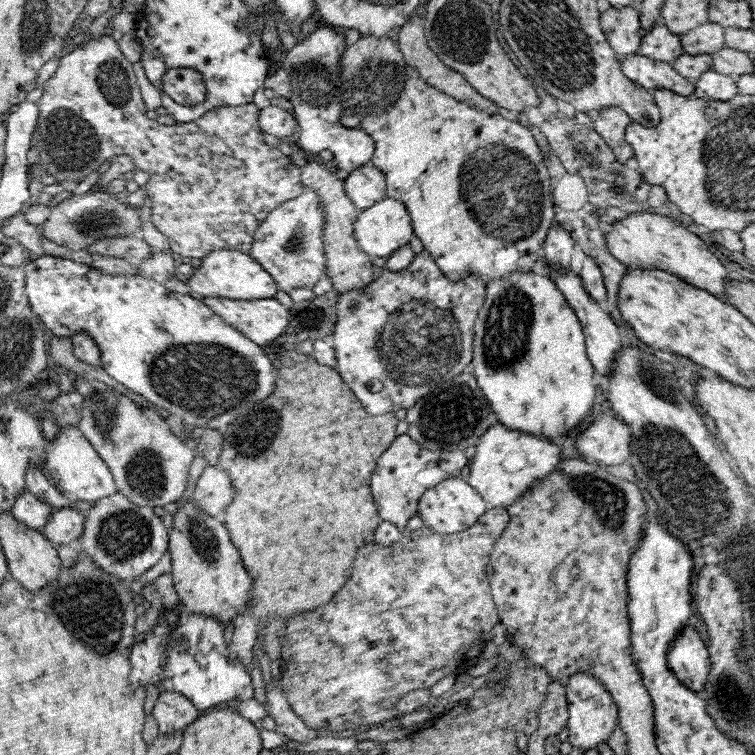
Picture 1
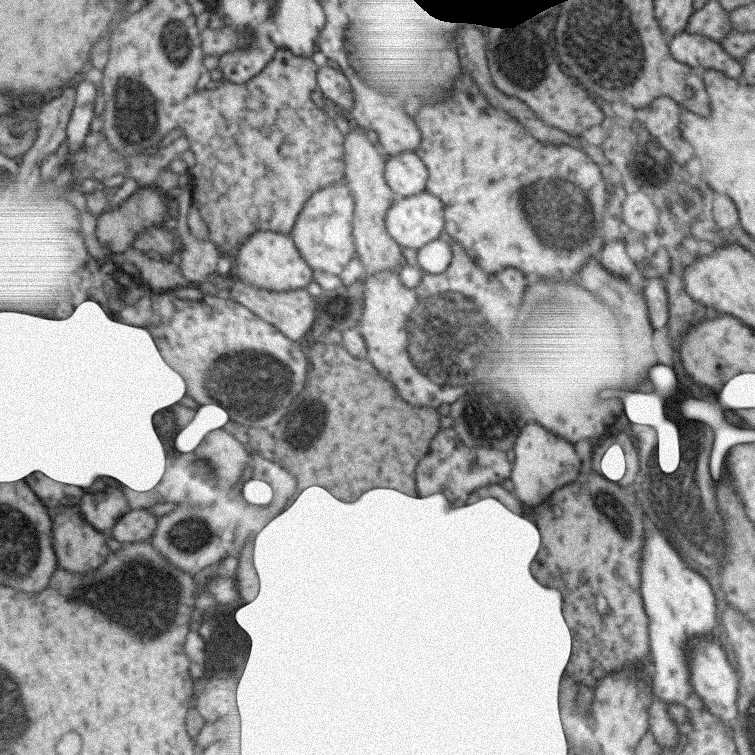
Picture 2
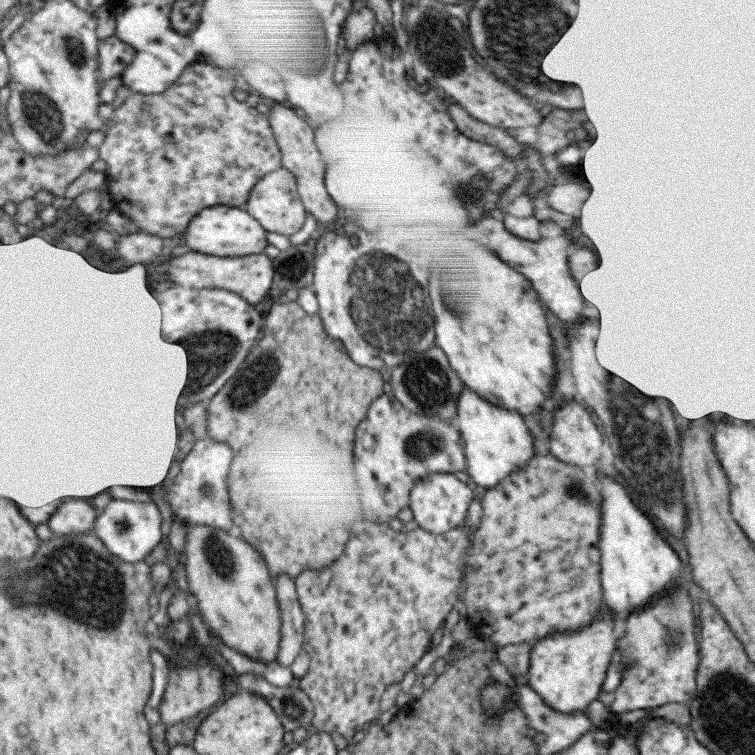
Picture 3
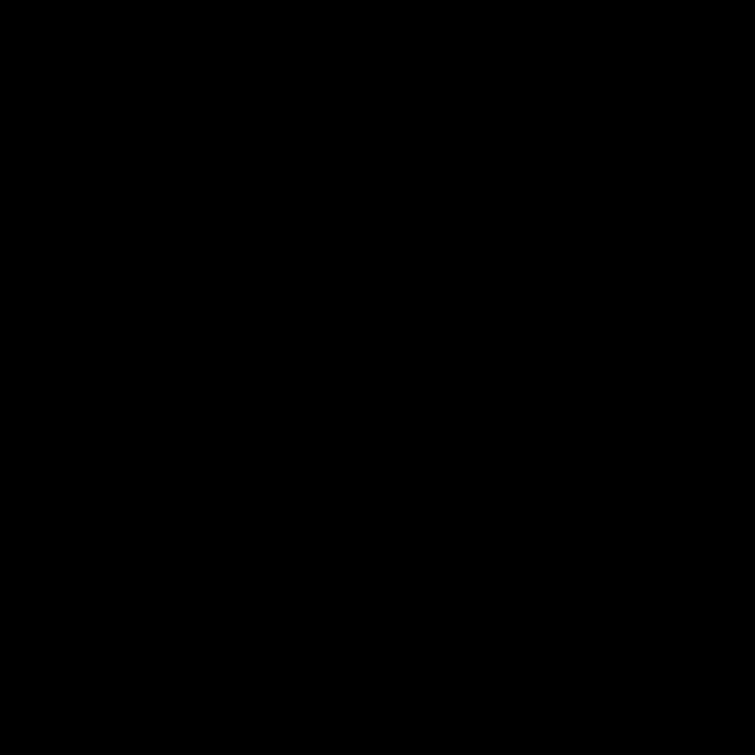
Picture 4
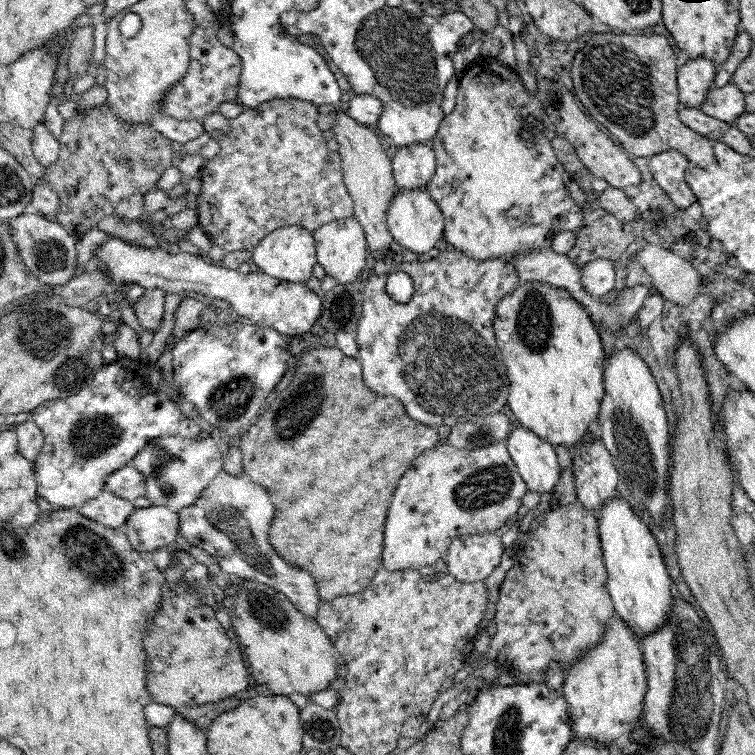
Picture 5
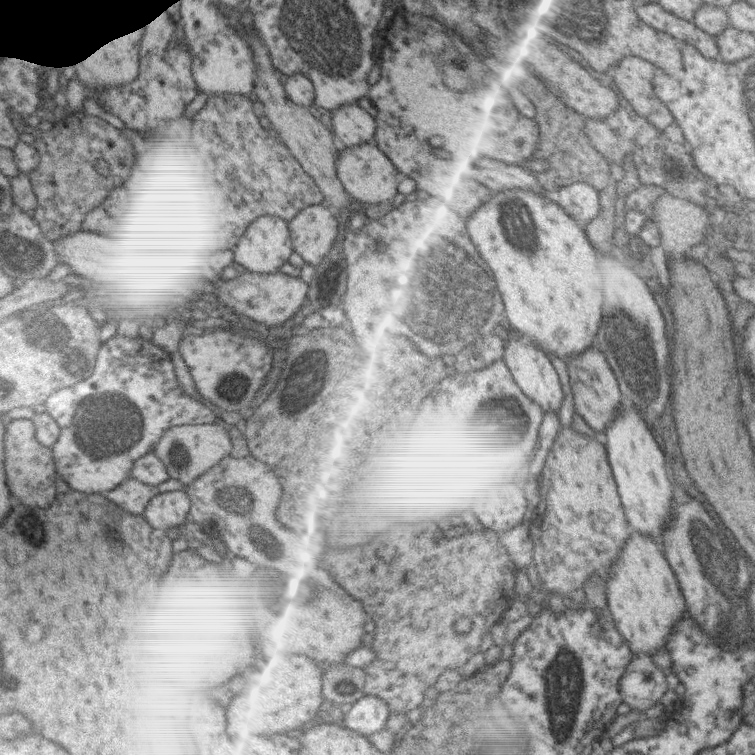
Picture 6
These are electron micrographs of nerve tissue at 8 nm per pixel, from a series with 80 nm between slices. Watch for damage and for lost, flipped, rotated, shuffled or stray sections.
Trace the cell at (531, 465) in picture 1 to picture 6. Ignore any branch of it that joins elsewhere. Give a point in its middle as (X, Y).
(533, 372)

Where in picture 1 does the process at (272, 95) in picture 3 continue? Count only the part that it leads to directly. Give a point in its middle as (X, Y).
(274, 120)

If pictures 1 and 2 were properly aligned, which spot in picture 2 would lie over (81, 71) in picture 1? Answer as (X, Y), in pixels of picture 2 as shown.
(143, 36)

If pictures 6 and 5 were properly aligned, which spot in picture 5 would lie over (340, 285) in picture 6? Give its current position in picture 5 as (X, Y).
(354, 309)

